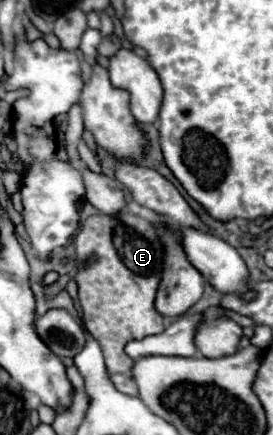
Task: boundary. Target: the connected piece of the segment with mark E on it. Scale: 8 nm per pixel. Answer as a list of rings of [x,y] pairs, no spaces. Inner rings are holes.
[[[122,209],[116,215],[88,217],[80,225],[74,247],[76,261],[84,263],[84,269],[74,275],[84,311],[84,327],[100,343],[108,373],[128,373],[132,361],[124,353],[126,341],[166,329],[166,319],[154,309],[154,297],[164,269],[162,241],[150,221]]]

